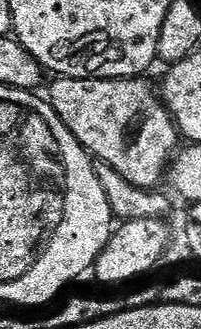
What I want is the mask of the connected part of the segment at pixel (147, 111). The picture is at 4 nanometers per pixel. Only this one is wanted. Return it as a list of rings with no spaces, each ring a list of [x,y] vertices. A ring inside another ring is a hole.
[[[61,77],[53,80],[54,84],[50,87],[50,95],[48,94],[48,102],[60,117],[60,121],[64,121],[64,125],[70,130],[71,133],[76,137],[76,141],[80,141],[80,145],[84,148],[95,160],[100,162],[107,162],[120,175],[124,177],[125,181],[131,182],[132,185],[154,189],[159,185],[158,182],[163,182],[164,176],[167,174],[168,168],[179,150],[180,132],[178,126],[174,124],[174,119],[170,116],[170,111],[166,108],[166,104],[163,103],[161,94],[149,83],[149,78],[139,77],[137,79],[64,79]]]

